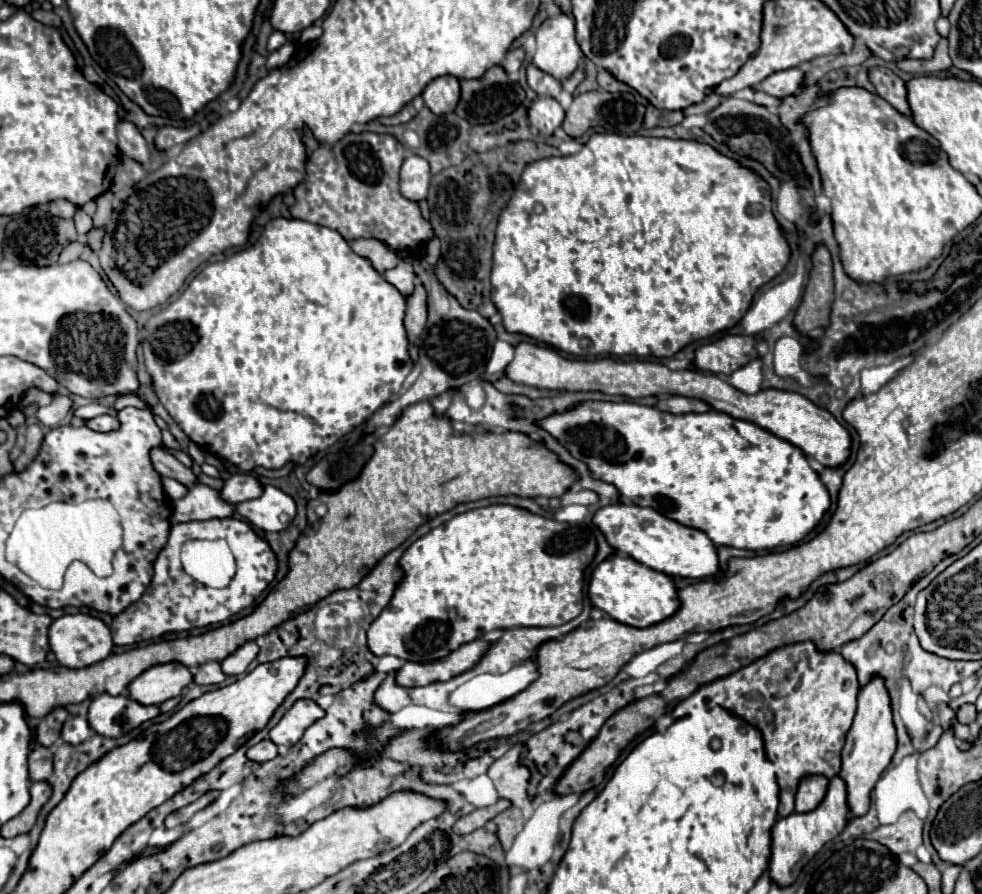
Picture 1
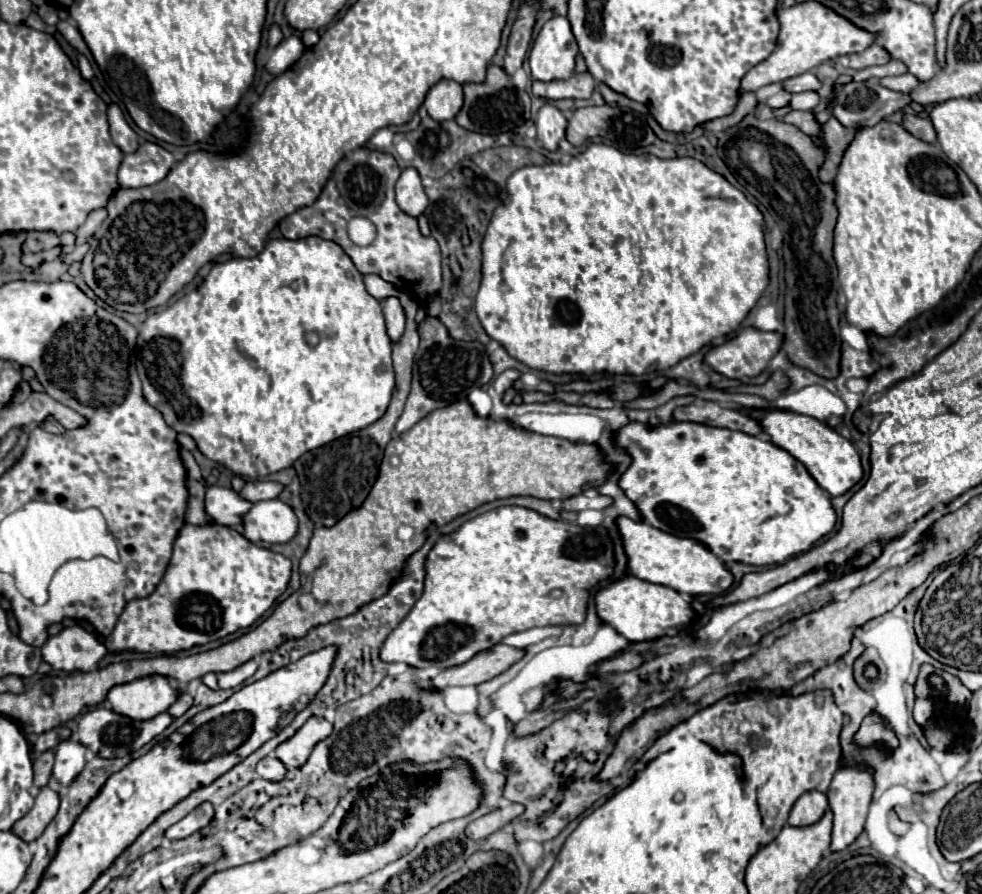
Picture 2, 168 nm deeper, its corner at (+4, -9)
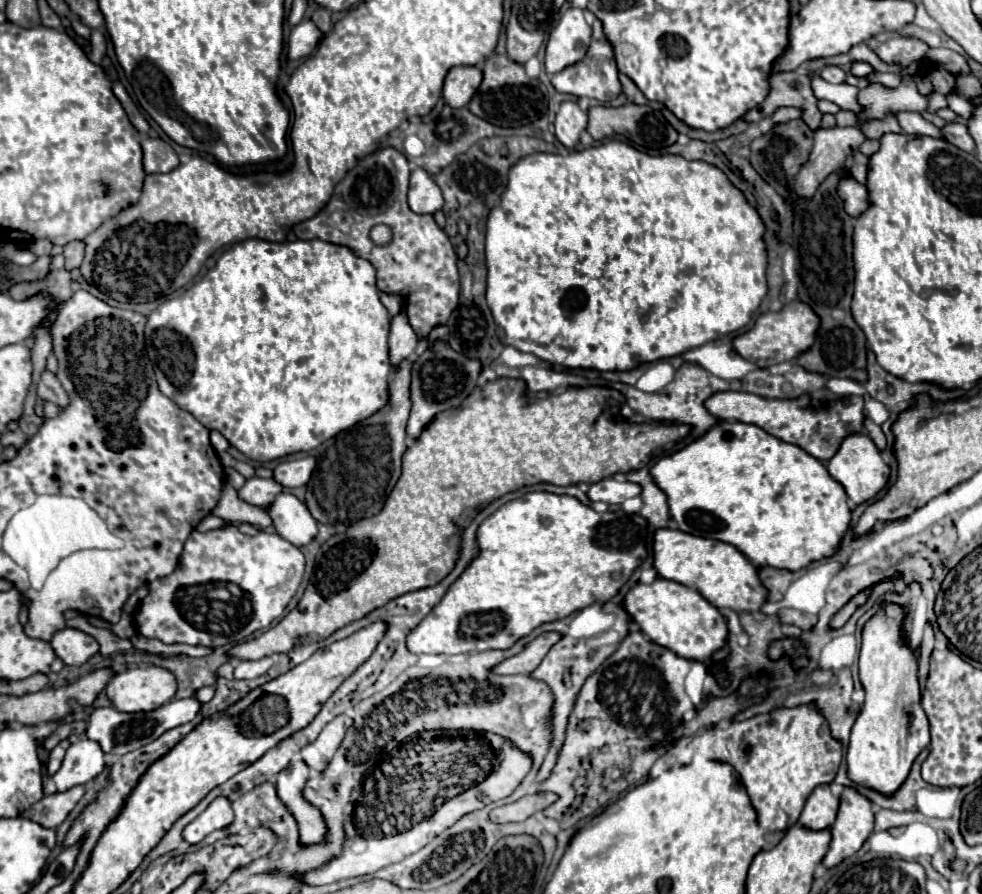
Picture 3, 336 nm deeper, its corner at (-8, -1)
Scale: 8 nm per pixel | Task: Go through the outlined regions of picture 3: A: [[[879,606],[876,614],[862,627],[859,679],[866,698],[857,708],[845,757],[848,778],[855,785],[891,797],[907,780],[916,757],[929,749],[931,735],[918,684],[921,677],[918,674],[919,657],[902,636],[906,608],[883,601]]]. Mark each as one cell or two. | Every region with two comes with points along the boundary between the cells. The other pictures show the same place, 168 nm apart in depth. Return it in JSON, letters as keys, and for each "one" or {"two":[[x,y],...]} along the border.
{"A":"one"}

